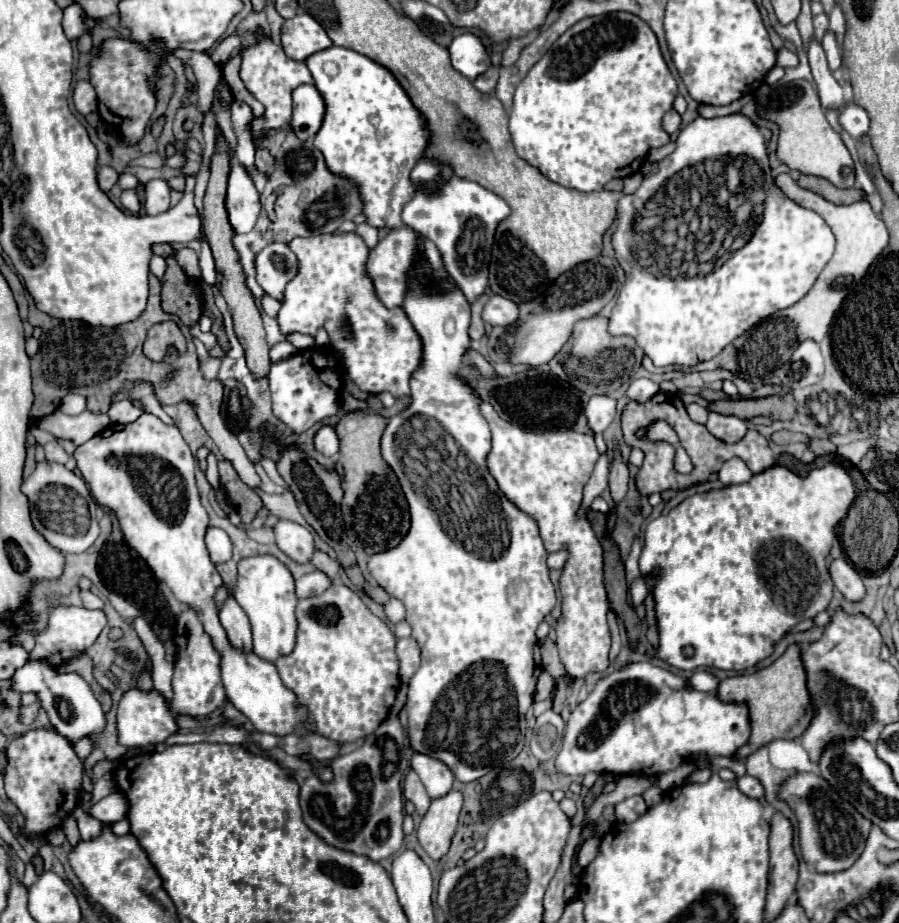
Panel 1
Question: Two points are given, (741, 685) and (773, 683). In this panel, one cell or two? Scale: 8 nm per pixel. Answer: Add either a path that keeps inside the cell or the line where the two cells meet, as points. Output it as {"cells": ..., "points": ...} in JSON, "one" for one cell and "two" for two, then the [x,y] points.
{"cells":"one","points":[[756,681]]}

